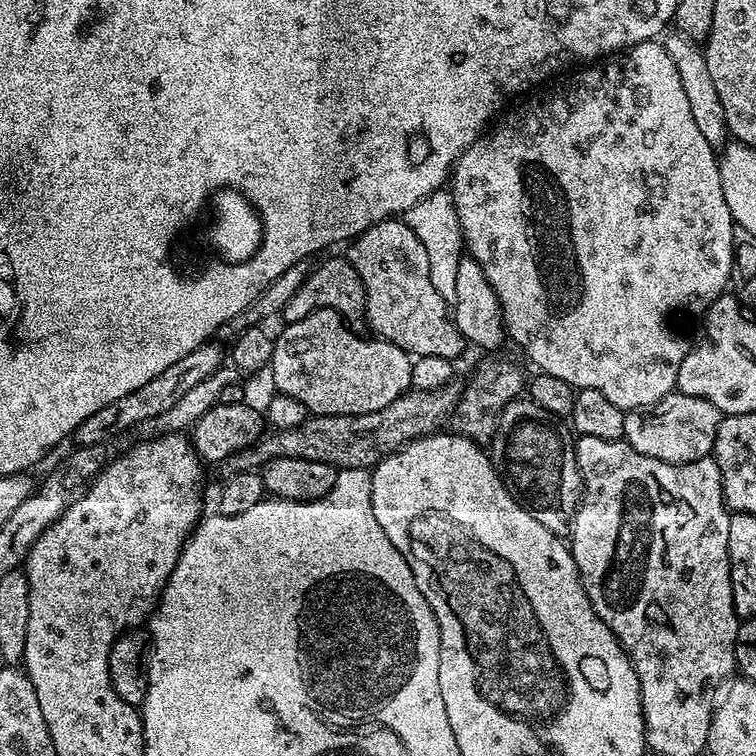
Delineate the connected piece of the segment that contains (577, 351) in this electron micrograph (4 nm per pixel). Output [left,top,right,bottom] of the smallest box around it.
[450,39,734,410]

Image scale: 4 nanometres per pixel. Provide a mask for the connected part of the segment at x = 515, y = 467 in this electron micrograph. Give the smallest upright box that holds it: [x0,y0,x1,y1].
[490,398,582,534]

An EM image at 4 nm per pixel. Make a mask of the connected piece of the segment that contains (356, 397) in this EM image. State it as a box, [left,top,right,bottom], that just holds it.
[270,308,413,416]

